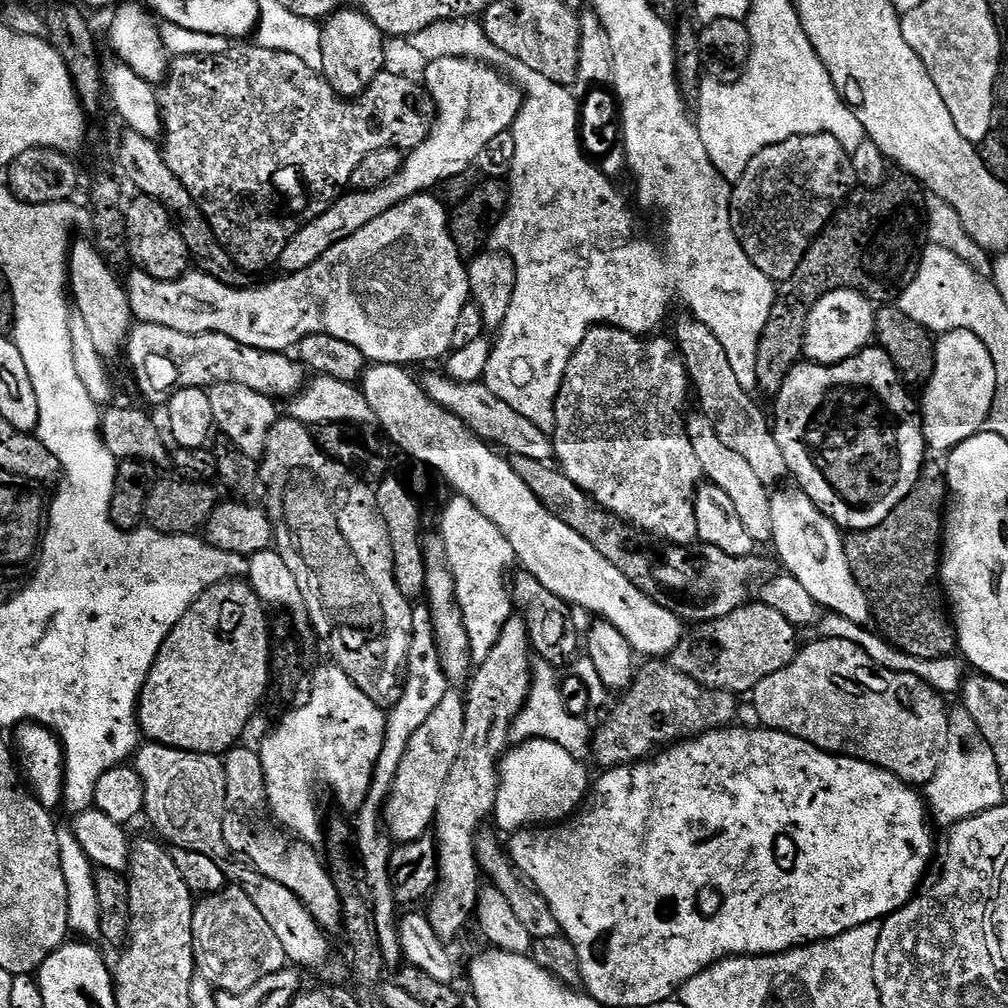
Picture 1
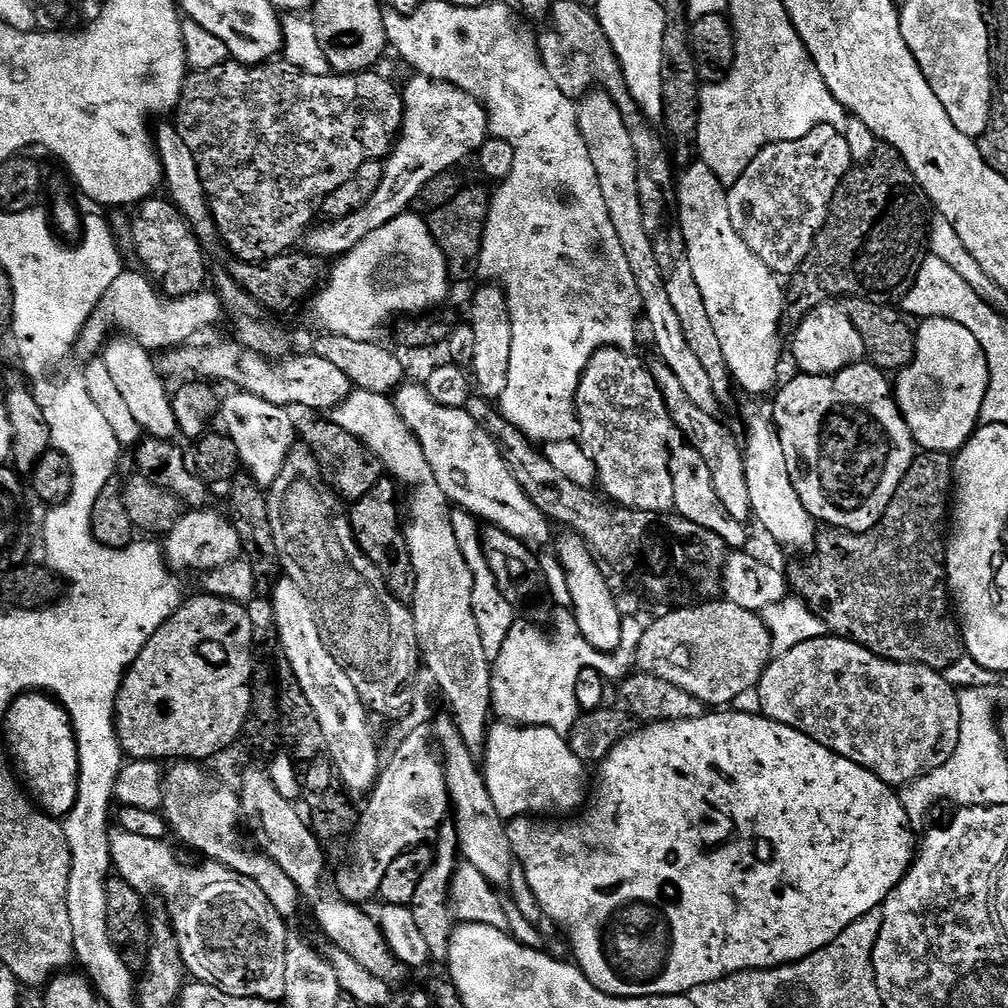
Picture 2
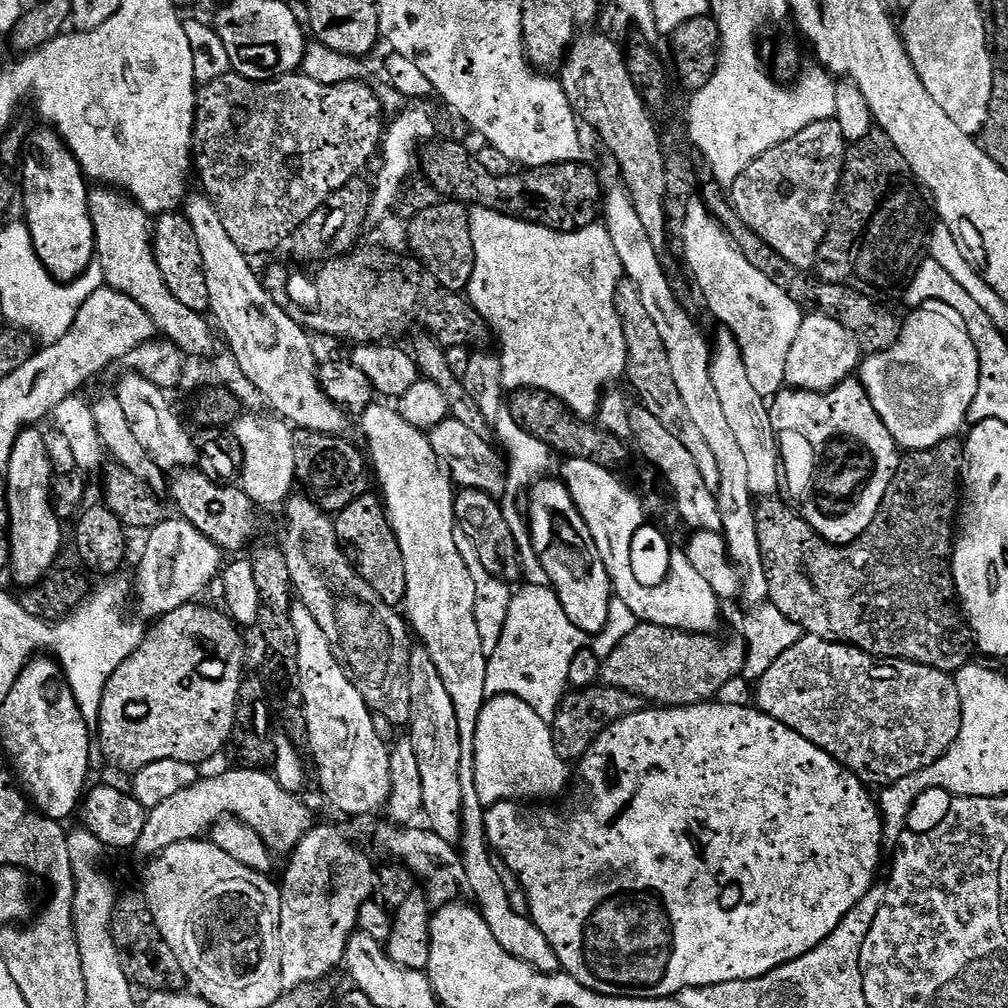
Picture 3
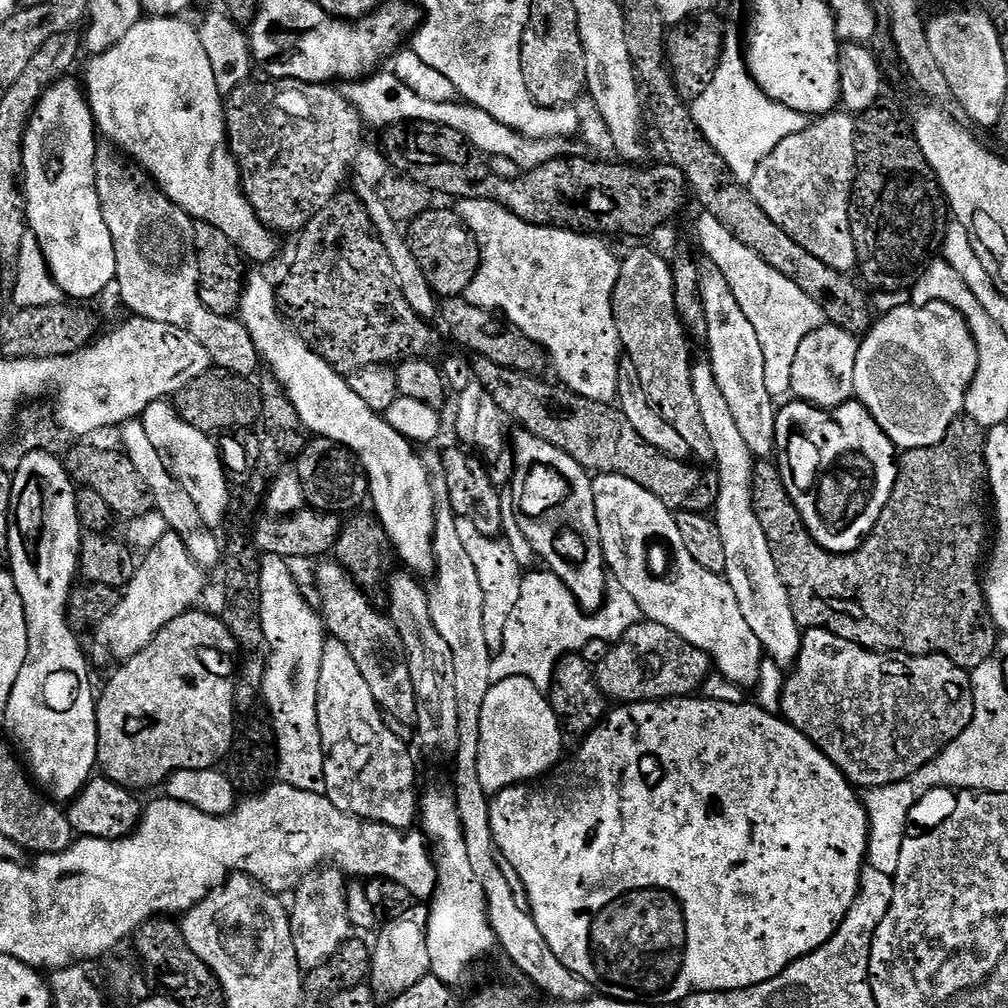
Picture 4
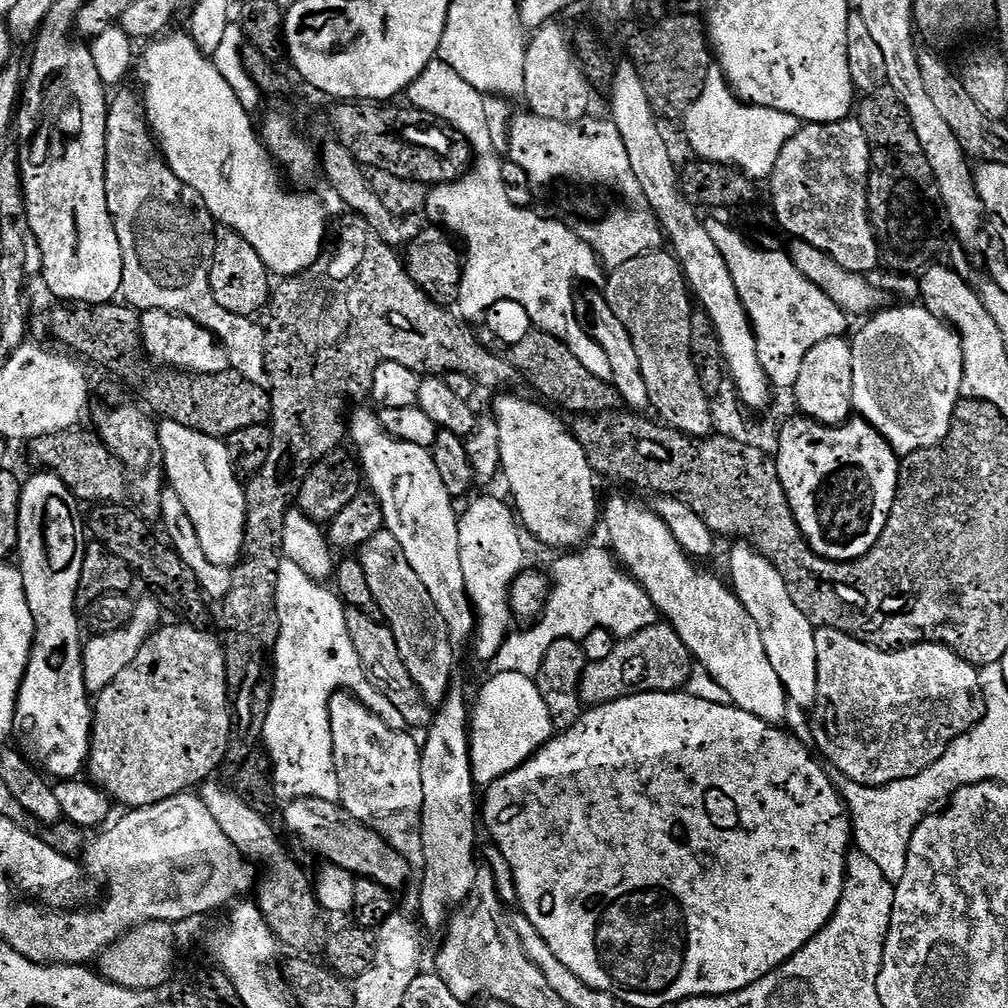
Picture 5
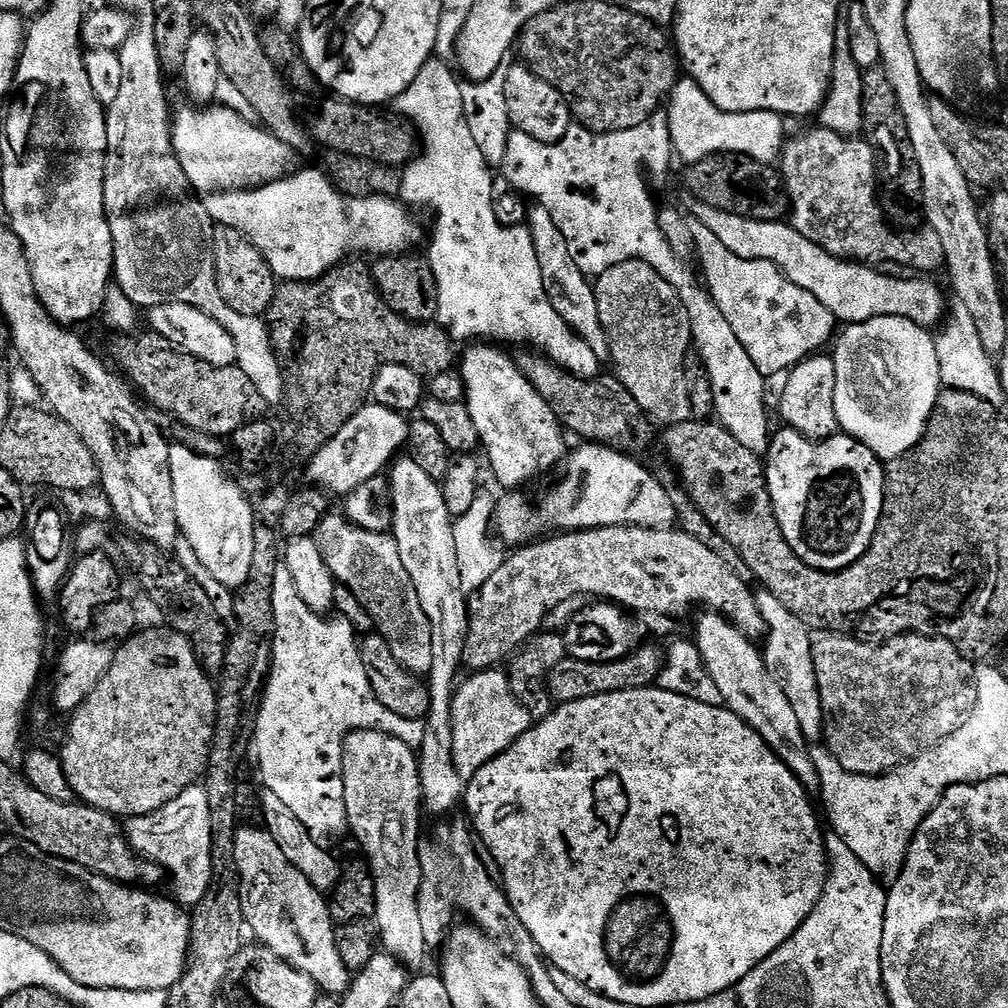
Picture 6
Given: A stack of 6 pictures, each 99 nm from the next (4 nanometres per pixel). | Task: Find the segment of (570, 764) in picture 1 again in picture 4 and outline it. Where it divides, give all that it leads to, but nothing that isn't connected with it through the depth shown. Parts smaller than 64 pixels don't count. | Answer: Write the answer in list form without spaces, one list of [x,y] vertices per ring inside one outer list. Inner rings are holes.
[[[506,677],[505,680],[493,683],[486,694],[486,702],[482,702],[482,714],[480,715],[480,741],[478,742],[478,782],[482,782],[482,790],[489,794],[500,792],[503,788],[514,788],[517,784],[535,781],[535,776],[548,772],[560,760],[560,751],[564,748],[564,738],[560,727],[560,720],[556,717],[551,703],[546,699],[545,693],[540,691],[525,677]]]

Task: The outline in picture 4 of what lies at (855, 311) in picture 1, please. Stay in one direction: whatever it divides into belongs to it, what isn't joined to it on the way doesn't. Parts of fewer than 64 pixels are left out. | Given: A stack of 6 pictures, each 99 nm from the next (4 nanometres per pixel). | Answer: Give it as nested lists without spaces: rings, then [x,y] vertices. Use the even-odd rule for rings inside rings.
[[[829,323],[806,334],[806,338],[802,338],[802,346],[798,346],[798,354],[794,354],[791,395],[818,408],[836,408],[853,399],[854,362],[859,349],[857,337],[853,333]]]

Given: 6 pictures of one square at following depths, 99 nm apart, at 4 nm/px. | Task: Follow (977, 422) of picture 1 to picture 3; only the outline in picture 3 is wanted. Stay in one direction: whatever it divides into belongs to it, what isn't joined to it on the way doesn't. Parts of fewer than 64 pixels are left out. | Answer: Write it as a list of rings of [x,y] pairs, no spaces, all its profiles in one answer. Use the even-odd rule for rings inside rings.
[[[926,302],[907,314],[908,320],[906,316],[900,329],[900,341],[886,350],[865,355],[858,369],[858,379],[901,449],[936,448],[953,439],[964,419],[969,419],[980,385],[980,355],[962,314],[946,306],[946,302]]]

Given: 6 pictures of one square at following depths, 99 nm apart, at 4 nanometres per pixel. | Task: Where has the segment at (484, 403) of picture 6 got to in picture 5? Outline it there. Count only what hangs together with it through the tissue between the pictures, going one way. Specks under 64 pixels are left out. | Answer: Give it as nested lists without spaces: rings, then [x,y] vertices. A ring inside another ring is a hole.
[[[500,396],[492,404],[492,416],[496,419],[496,444],[499,453],[499,471],[502,480],[512,491],[511,503],[519,523],[525,524],[538,539],[558,550],[576,550],[587,541],[592,527],[598,524],[598,504],[596,508],[596,484],[594,473],[584,451],[575,443],[575,437],[554,416],[548,414],[543,405],[532,406],[520,396]]]

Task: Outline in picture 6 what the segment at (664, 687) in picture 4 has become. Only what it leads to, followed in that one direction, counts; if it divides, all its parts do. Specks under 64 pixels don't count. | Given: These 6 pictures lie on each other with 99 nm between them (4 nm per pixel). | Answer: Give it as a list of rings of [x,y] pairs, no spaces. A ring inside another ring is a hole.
[[[648,644],[637,647],[629,656],[614,662],[586,662],[565,658],[558,662],[546,677],[548,692],[556,699],[557,705],[566,702],[578,702],[582,698],[594,698],[598,694],[610,694],[618,690],[650,688],[657,683],[660,671],[663,670],[665,653]]]

